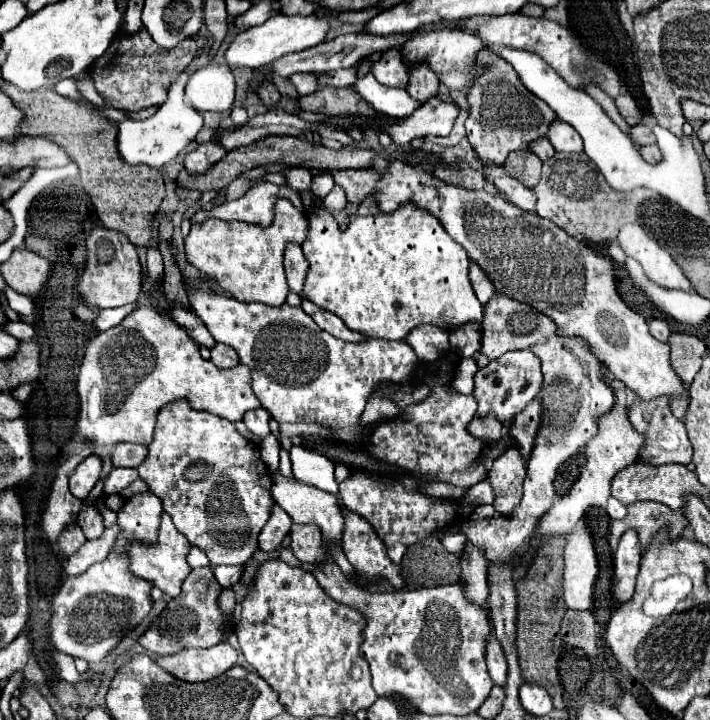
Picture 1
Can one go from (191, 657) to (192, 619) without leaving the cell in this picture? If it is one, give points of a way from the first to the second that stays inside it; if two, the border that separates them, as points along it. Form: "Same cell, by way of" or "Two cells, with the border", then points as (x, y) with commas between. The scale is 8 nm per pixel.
Two cells, with the border (186, 649), (205, 649)

